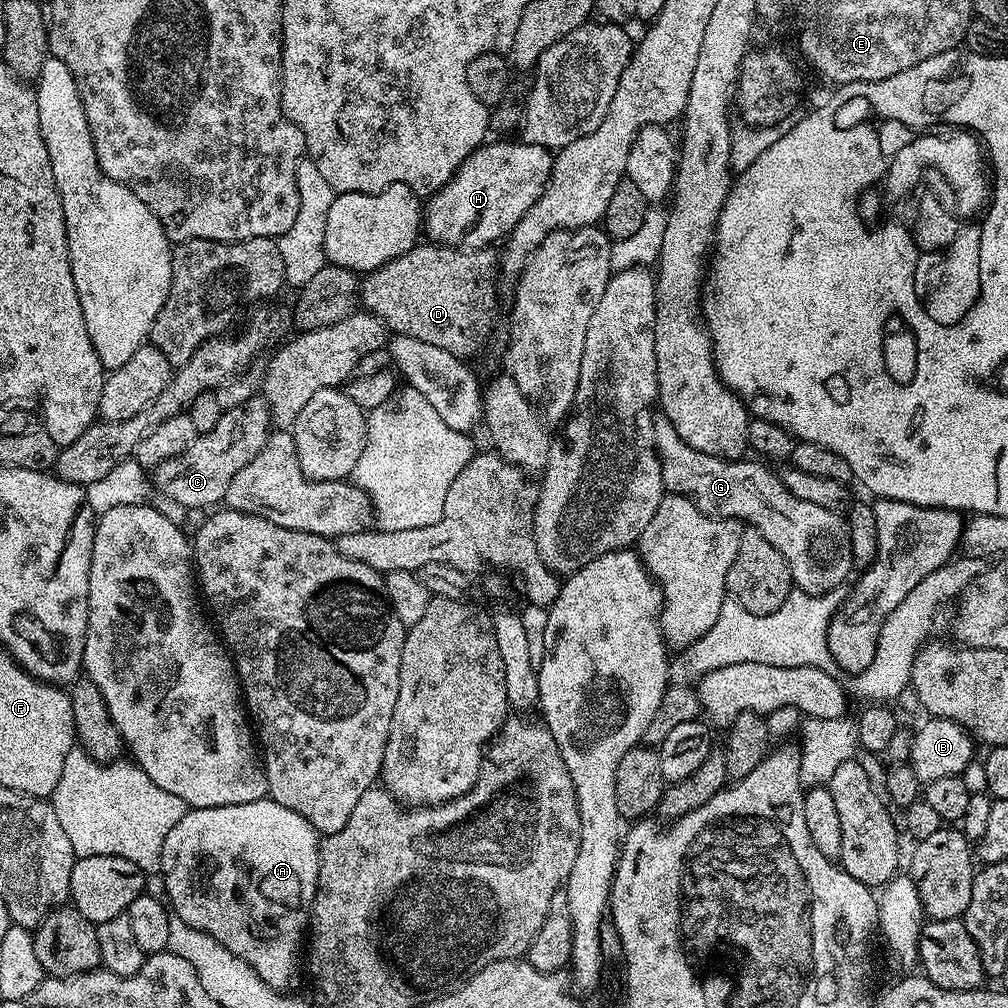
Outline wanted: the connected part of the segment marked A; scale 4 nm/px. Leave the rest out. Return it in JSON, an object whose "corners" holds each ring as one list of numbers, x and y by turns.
{"corners":[[271,798,185,811,178,826,166,834,158,865,159,871,164,871,167,903,182,922,213,936,230,954,246,961,271,988,287,989,296,972,296,951,305,943,308,917,312,915,320,842,321,837,306,818]]}

